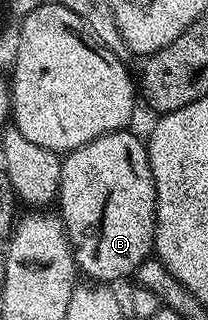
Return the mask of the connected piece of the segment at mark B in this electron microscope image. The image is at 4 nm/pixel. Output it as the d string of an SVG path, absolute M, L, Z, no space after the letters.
M132 131L106 132L90 144L77 148L62 159L62 180L59 193L59 215L65 223L65 235L73 248L78 269L85 272L90 281L111 282L124 276L132 277L139 265L150 259L153 247L153 231L157 225L157 195L155 178L151 174L149 149L146 141L132 136Z

